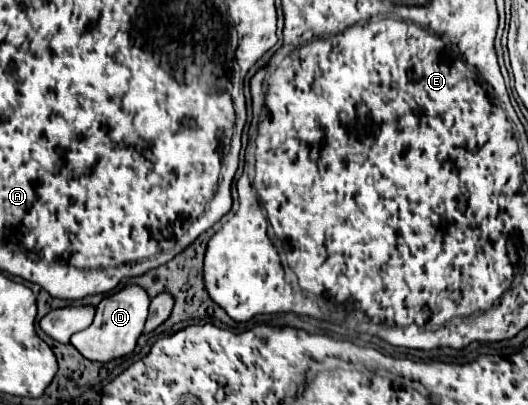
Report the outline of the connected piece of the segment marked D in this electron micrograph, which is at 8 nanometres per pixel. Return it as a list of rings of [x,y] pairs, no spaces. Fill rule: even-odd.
[[[126,283],[120,291],[108,295],[100,301],[100,305],[96,309],[94,323],[88,329],[74,333],[70,343],[90,361],[112,361],[116,357],[128,355],[134,351],[136,341],[144,331],[148,307],[150,307],[148,293],[134,283]]]

